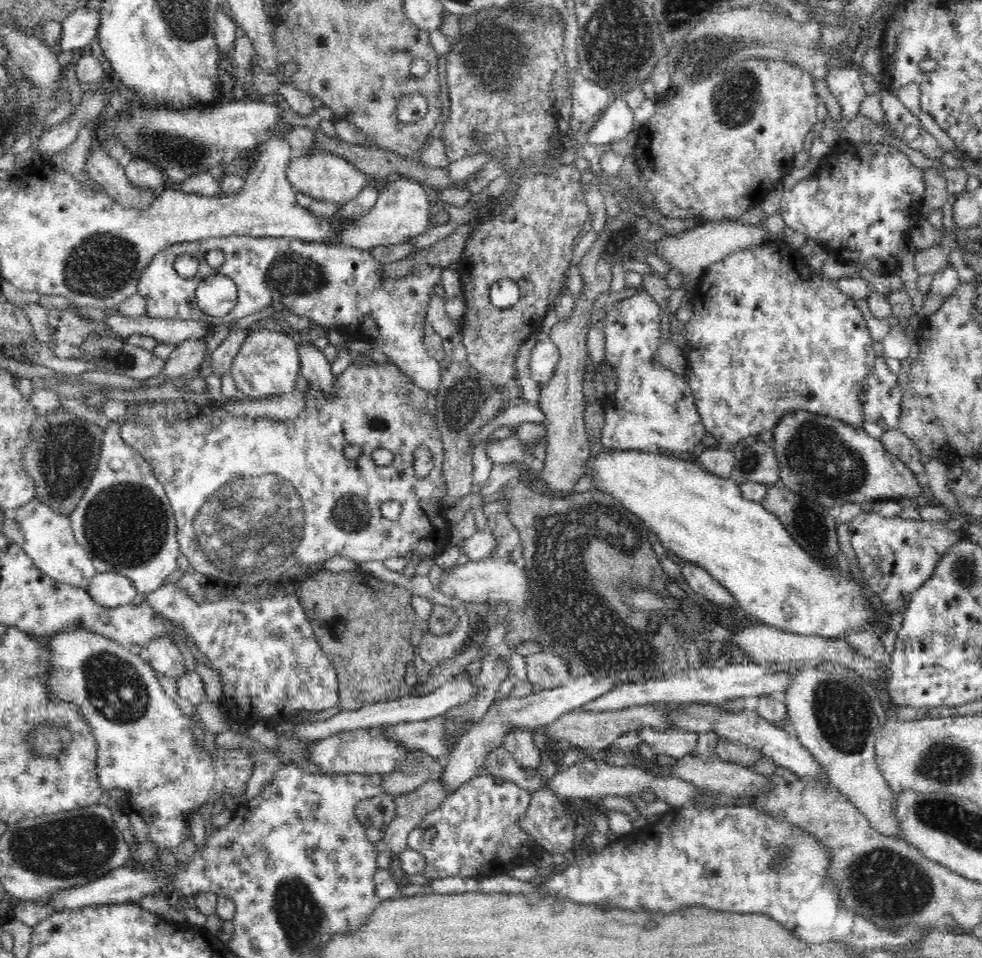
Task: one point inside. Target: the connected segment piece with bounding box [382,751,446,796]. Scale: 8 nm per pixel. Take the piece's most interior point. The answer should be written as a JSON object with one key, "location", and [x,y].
{"location":[421,768]}

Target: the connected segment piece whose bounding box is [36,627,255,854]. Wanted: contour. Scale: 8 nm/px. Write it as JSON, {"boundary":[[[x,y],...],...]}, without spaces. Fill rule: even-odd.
{"boundary":[[[82,627],[56,633],[48,640],[36,640],[44,644],[44,649],[52,657],[49,692],[54,703],[78,707],[96,739],[98,783],[104,791],[124,790],[125,796],[131,798],[133,812],[128,812],[127,816],[134,846],[149,840],[157,848],[156,854],[166,849],[174,854],[180,843],[192,835],[189,822],[194,813],[199,813],[200,806],[214,804],[226,790],[230,789],[230,797],[237,797],[247,790],[254,772],[254,759],[246,749],[225,749],[216,745],[216,753],[211,754],[204,746],[197,746],[192,735],[193,722],[178,708],[173,698],[164,693],[157,674],[143,656],[136,656],[127,646]]]}

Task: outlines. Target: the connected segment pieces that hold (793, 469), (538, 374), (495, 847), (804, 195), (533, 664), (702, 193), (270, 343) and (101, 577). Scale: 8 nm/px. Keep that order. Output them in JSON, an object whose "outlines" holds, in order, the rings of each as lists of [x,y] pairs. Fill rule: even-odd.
{"outlines":[[[[794,410],[780,418],[772,428],[774,441],[771,442],[780,462],[780,481],[790,491],[810,497],[822,506],[837,511],[843,504],[862,502],[873,503],[876,500],[920,498],[922,485],[916,479],[914,471],[908,468],[898,457],[886,451],[880,439],[870,437],[862,427],[853,427],[835,418],[823,414],[810,414],[805,410]]],[[[538,340],[529,361],[531,378],[538,382],[540,388],[546,386],[554,376],[560,360],[559,348],[551,341]]],[[[483,773],[458,787],[408,834],[407,846],[422,853],[426,859],[426,866],[420,874],[432,879],[491,877],[508,874],[522,864],[531,864],[536,858],[538,844],[518,826],[531,800],[530,792],[516,782]],[[426,828],[436,830],[436,837],[430,842],[424,841]]],[[[840,139],[813,174],[784,192],[779,211],[787,227],[817,241],[840,262],[854,263],[876,274],[892,273],[899,247],[909,239],[910,231],[918,224],[916,220],[925,192],[924,172],[893,146],[869,142],[858,145]]],[[[554,653],[532,654],[524,659],[528,670],[527,681],[541,690],[564,685],[571,678],[566,660]]],[[[746,58],[746,60],[739,61],[736,66],[730,67],[724,73],[716,73],[709,78],[684,84],[684,86],[671,86],[666,93],[658,97],[656,112],[650,122],[647,122],[641,129],[637,130],[638,135],[634,152],[636,163],[638,163],[640,173],[642,173],[642,176],[640,176],[641,184],[652,193],[653,199],[657,204],[659,216],[688,218],[698,224],[715,221],[738,221],[744,212],[748,212],[756,205],[762,206],[763,201],[775,188],[776,184],[781,182],[791,171],[794,171],[796,154],[802,152],[802,150],[807,150],[812,135],[812,127],[819,121],[816,116],[818,99],[819,96],[816,93],[816,89],[814,89],[814,82],[809,71],[785,61],[768,58]]],[[[259,329],[250,333],[240,346],[231,366],[231,375],[239,396],[262,399],[272,394],[294,391],[300,372],[297,343],[298,338],[270,329]]],[[[115,572],[97,573],[86,589],[94,601],[108,608],[126,606],[137,594],[134,582],[126,575]]]]}

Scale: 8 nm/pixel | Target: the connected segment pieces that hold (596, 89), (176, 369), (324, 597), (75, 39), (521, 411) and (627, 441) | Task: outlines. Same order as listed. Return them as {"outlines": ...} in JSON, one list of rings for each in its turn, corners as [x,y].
{"outlines":[[[[577,78],[570,91],[573,117],[582,124],[600,115],[612,100],[612,95],[606,89],[586,78]]],[[[193,338],[185,340],[176,346],[176,350],[164,364],[164,370],[160,372],[166,380],[173,380],[183,374],[191,373],[200,368],[200,364],[206,358],[206,339]]],[[[322,569],[310,574],[298,593],[314,635],[338,675],[340,696],[337,707],[341,711],[354,711],[390,698],[394,689],[405,682],[406,664],[413,660],[416,650],[411,643],[416,615],[410,603],[413,596],[410,591],[392,583],[385,585],[362,570],[333,573]]],[[[82,7],[73,10],[62,22],[62,42],[52,47],[57,55],[62,51],[72,51],[92,44],[100,28],[100,9]]],[[[520,397],[516,404],[509,407],[503,413],[501,412],[487,427],[487,431],[496,430],[500,426],[520,426],[524,422],[534,422],[534,424],[542,424],[546,420],[544,411],[538,404],[526,401],[524,397]]],[[[647,293],[634,294],[631,298],[619,300],[609,308],[608,314],[602,318],[606,325],[606,354],[604,363],[608,363],[618,373],[618,390],[610,399],[602,395],[604,408],[604,427],[601,430],[601,444],[604,448],[633,449],[644,452],[692,452],[701,441],[709,441],[700,413],[695,405],[695,398],[689,382],[684,376],[664,368],[661,362],[654,360],[654,355],[661,343],[660,332],[661,307]]]]}

